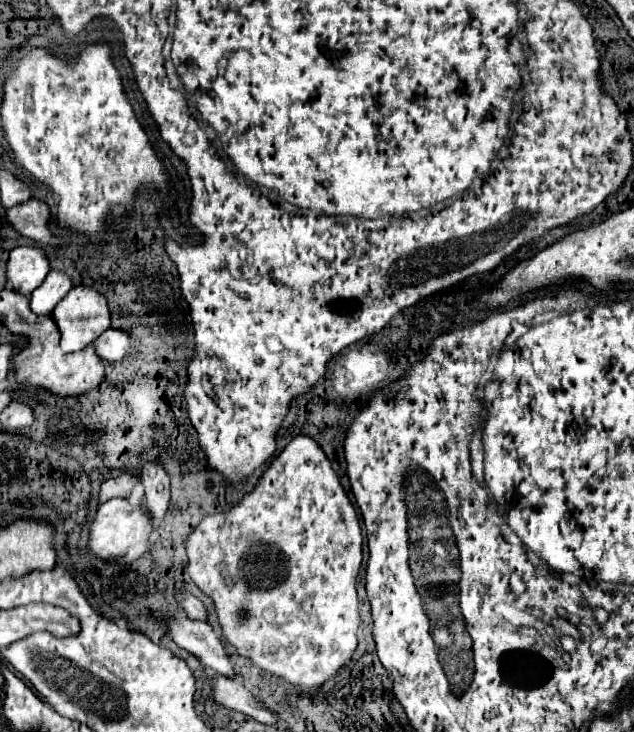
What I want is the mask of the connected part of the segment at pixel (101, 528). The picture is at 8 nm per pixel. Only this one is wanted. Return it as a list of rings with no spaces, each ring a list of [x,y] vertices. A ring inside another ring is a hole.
[[[113,498],[99,506],[99,512],[91,522],[89,550],[93,550],[93,554],[99,556],[101,560],[115,560],[115,562],[123,560],[125,564],[129,564],[141,558],[149,550],[151,536],[153,536],[153,526],[149,510],[143,504],[133,506],[127,498]]]

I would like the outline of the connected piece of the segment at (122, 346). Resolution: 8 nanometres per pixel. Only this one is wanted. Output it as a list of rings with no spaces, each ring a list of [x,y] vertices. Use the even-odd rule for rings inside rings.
[[[109,328],[109,330],[105,330],[105,332],[93,342],[93,346],[95,346],[97,354],[99,354],[103,360],[117,362],[117,360],[121,360],[121,358],[127,354],[127,350],[129,350],[129,346],[131,346],[131,342],[129,342],[129,332],[119,330],[119,328]]]

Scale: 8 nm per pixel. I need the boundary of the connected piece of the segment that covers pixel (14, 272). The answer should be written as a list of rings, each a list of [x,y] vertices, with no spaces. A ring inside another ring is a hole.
[[[17,246],[9,254],[7,262],[7,280],[13,290],[29,296],[47,276],[49,260],[41,248],[35,246]]]

